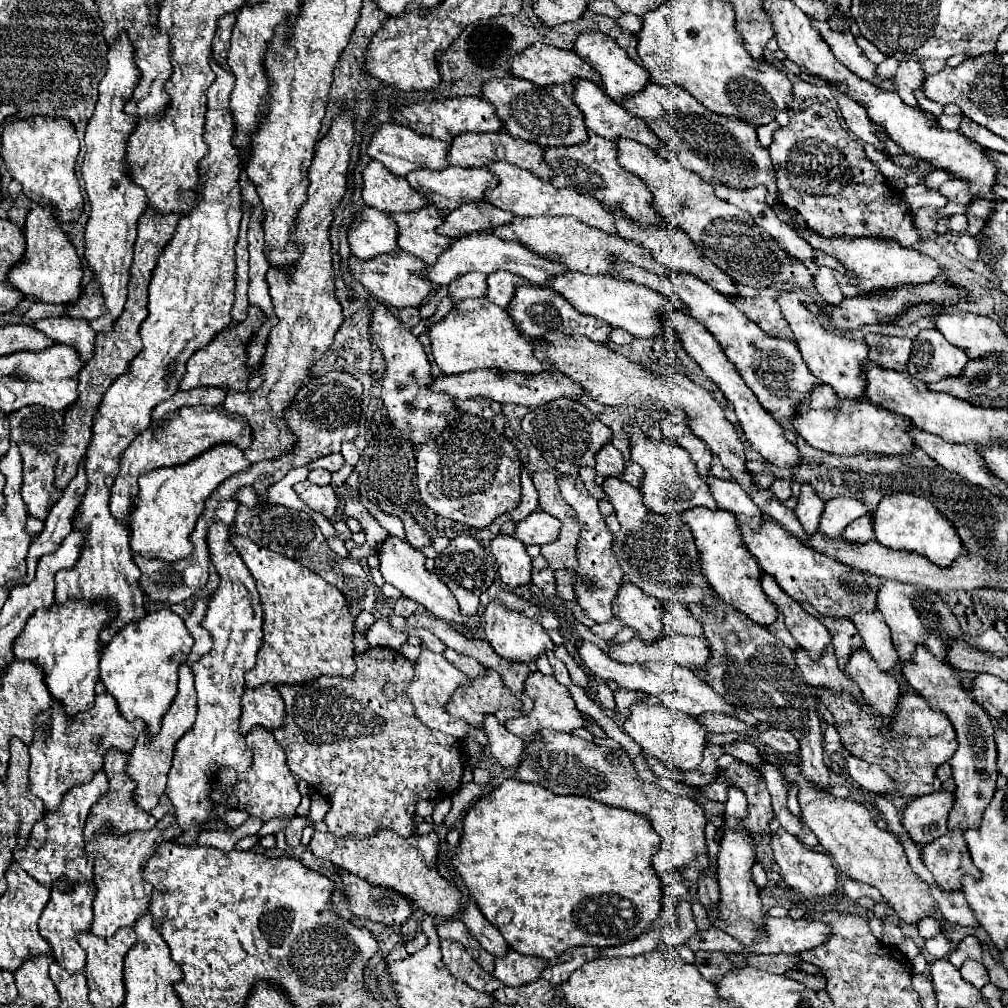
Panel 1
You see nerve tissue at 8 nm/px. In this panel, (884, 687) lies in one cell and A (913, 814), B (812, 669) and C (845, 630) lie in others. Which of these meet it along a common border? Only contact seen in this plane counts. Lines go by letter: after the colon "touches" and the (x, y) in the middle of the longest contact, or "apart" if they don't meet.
A: apart
B: touches (856, 685)
C: touches (851, 655)

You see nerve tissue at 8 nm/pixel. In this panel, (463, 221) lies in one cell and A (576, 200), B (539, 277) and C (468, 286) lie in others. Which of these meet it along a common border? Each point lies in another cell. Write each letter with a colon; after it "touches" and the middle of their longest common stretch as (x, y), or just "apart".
A: touches (499, 207)
B: touches (472, 233)
C: apart

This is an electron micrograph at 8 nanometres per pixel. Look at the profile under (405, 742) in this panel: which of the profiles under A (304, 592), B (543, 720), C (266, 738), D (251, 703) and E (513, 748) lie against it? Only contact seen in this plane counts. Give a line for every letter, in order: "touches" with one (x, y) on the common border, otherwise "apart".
A: touches (326, 675)
B: apart
C: touches (284, 755)
D: touches (285, 710)
E: apart

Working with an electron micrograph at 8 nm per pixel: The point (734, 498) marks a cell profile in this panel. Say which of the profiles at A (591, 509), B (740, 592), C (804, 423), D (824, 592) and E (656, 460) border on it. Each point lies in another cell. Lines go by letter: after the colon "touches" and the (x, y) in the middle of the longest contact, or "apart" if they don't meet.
A: apart
B: touches (729, 511)
C: apart
D: touches (750, 528)
E: touches (711, 493)

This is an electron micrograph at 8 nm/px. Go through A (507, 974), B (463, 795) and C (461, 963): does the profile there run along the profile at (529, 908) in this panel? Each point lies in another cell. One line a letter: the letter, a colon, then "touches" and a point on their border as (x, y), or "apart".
A: touches (530, 955)
B: touches (470, 806)
C: apart

